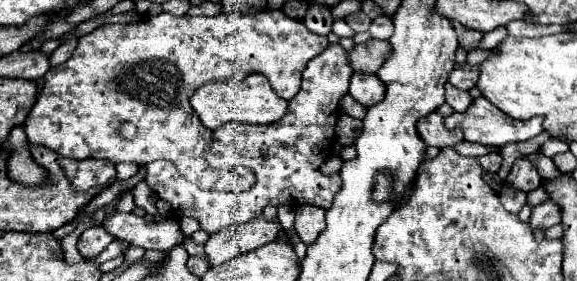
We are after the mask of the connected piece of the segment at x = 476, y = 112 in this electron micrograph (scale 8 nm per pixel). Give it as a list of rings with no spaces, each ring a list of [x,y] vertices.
[[[486,97],[474,99],[474,103],[464,113],[452,113],[450,117],[444,119],[444,123],[448,129],[460,127],[464,131],[466,141],[476,141],[476,143],[482,143],[486,147],[492,147],[492,145],[502,147],[502,145],[512,143],[512,141],[528,141],[528,139],[532,139],[544,131],[544,125],[542,125],[544,119],[542,117],[534,117],[534,119],[526,119],[526,121],[512,119],[510,115],[506,115],[498,107],[494,107]]]

